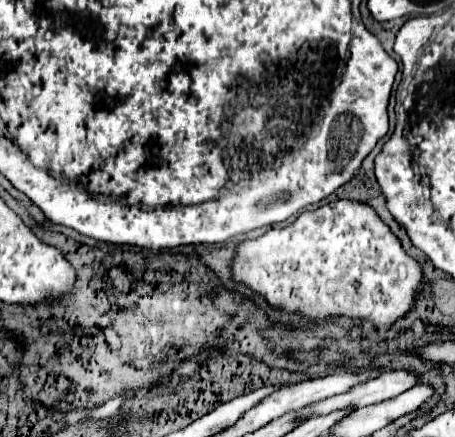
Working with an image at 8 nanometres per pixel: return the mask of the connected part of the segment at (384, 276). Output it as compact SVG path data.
M337 200L319 210L303 212L287 228L271 228L261 238L241 242L235 252L235 282L245 282L253 292L265 296L269 304L283 306L285 310L307 318L311 329L324 326L330 316L353 316L371 320L379 330L387 330L397 318L403 318L405 312L411 310L415 292L421 290L421 266L403 252L391 230L367 204L361 202Z

